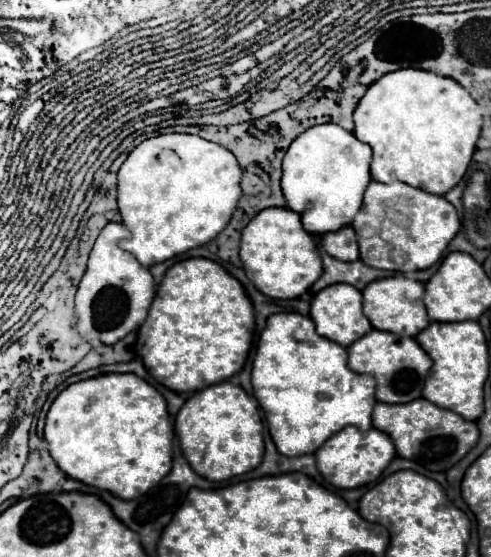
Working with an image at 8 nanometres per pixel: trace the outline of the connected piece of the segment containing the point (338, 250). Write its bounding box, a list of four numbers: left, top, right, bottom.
[322,227,360,261]

